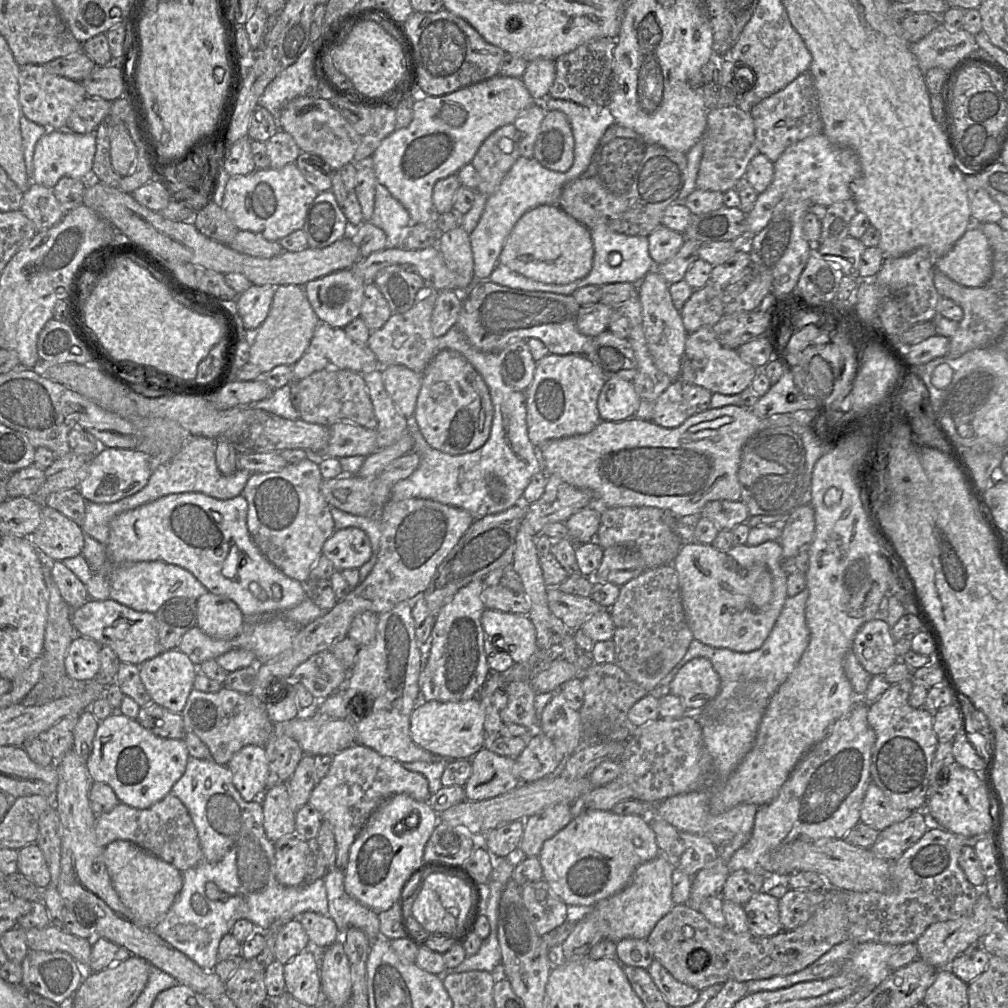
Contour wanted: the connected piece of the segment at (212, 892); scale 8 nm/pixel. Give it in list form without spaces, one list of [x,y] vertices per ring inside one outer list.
[[[190,756],[187,761],[186,769],[184,774],[179,780],[173,785],[171,793],[178,797],[181,802],[186,806],[189,814],[193,820],[195,828],[198,833],[200,846],[202,850],[202,859],[198,865],[190,868],[182,873],[183,883],[182,887],[174,900],[173,904],[169,908],[166,915],[159,920],[156,924],[152,925],[152,929],[155,934],[161,937],[163,940],[172,945],[175,949],[186,955],[189,959],[195,962],[200,968],[204,970],[213,970],[216,963],[218,962],[218,947],[222,937],[228,933],[231,933],[232,927],[235,922],[239,919],[249,920],[257,930],[265,932],[275,921],[289,921],[292,919],[299,919],[300,915],[304,912],[315,912],[323,916],[329,916],[336,923],[341,937],[347,929],[351,927],[362,930],[371,941],[374,941],[381,937],[380,934],[380,921],[378,913],[373,911],[371,908],[361,904],[357,900],[350,897],[344,887],[344,871],[333,867],[328,870],[323,879],[317,879],[312,883],[306,883],[299,886],[283,886],[275,877],[275,845],[266,835],[264,830],[264,813],[261,799],[254,799],[252,801],[246,801],[242,798],[239,791],[233,784],[233,776],[227,765],[217,764],[212,758],[211,759],[199,759]]]

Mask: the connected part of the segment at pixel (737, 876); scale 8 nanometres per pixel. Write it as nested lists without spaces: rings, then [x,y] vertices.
[[[746,870],[730,873],[720,894],[723,900],[744,905],[758,892],[761,892],[765,876]]]

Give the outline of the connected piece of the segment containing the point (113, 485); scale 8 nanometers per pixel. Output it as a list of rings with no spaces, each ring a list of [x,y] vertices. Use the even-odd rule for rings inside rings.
[[[100,447],[86,466],[78,490],[87,502],[117,502],[146,486],[154,464],[146,453],[137,449]]]

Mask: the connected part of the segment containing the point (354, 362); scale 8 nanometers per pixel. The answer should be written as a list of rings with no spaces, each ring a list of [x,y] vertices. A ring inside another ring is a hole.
[[[319,323],[303,356],[292,366],[294,380],[301,380],[314,372],[327,369],[347,369],[361,374],[381,368],[377,358],[368,345],[360,344],[351,339],[344,328],[332,327]]]

